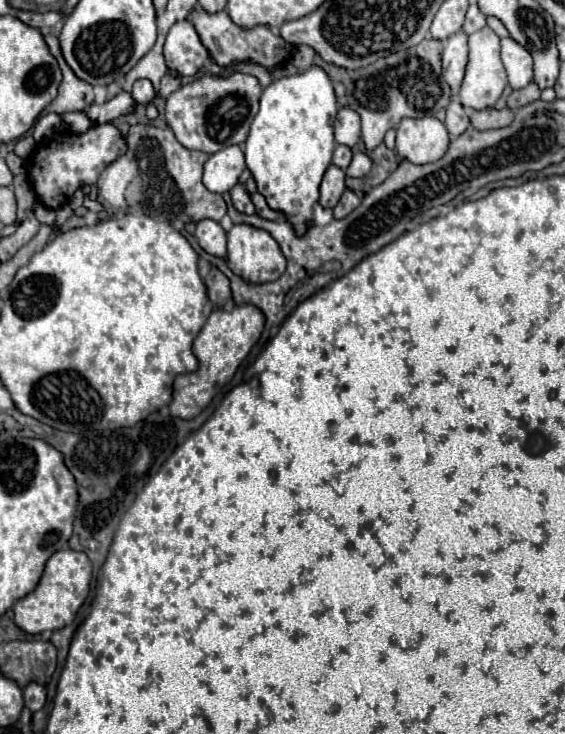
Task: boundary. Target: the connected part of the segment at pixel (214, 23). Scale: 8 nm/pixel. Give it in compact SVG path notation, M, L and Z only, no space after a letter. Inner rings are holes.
M195 7L195 11L191 11L191 23L195 25L203 45L209 49L211 57L219 63L219 65L229 65L233 61L245 61L245 59L251 59L255 63L261 63L265 65L269 71L275 67L275 63L279 61L287 61L289 59L289 53L291 53L291 45L285 43L281 37L273 35L265 25L257 25L257 27L251 27L251 29L243 29L239 25L235 25L227 11L219 11L215 15L203 11L201 7Z

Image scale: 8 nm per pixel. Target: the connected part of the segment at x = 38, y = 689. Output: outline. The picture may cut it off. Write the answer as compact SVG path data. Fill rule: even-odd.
M29 683L23 689L23 699L25 699L25 707L29 707L31 713L39 711L45 705L45 687L39 683Z

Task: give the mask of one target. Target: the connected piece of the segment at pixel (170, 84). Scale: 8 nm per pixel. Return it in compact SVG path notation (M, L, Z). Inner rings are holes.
M169 69L169 71L167 71L167 75L161 79L159 95L161 95L161 97L167 97L167 95L171 95L171 93L173 93L173 91L175 91L175 89L181 85L179 81L181 81L181 75L179 75L177 71L171 71L171 69Z

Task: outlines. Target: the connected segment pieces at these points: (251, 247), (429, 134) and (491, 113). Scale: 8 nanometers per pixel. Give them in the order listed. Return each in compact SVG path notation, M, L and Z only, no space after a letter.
M245 223L233 225L227 231L227 261L237 275L241 275L251 283L275 281L285 271L285 255L281 253L277 241L267 231L253 225L245 225Z
M437 117L401 119L397 127L397 155L411 163L433 163L445 155L449 133Z
M509 107L505 109L481 109L481 111L469 111L469 119L471 125L479 131L485 129L499 129L499 127L507 127L513 121L513 111Z

